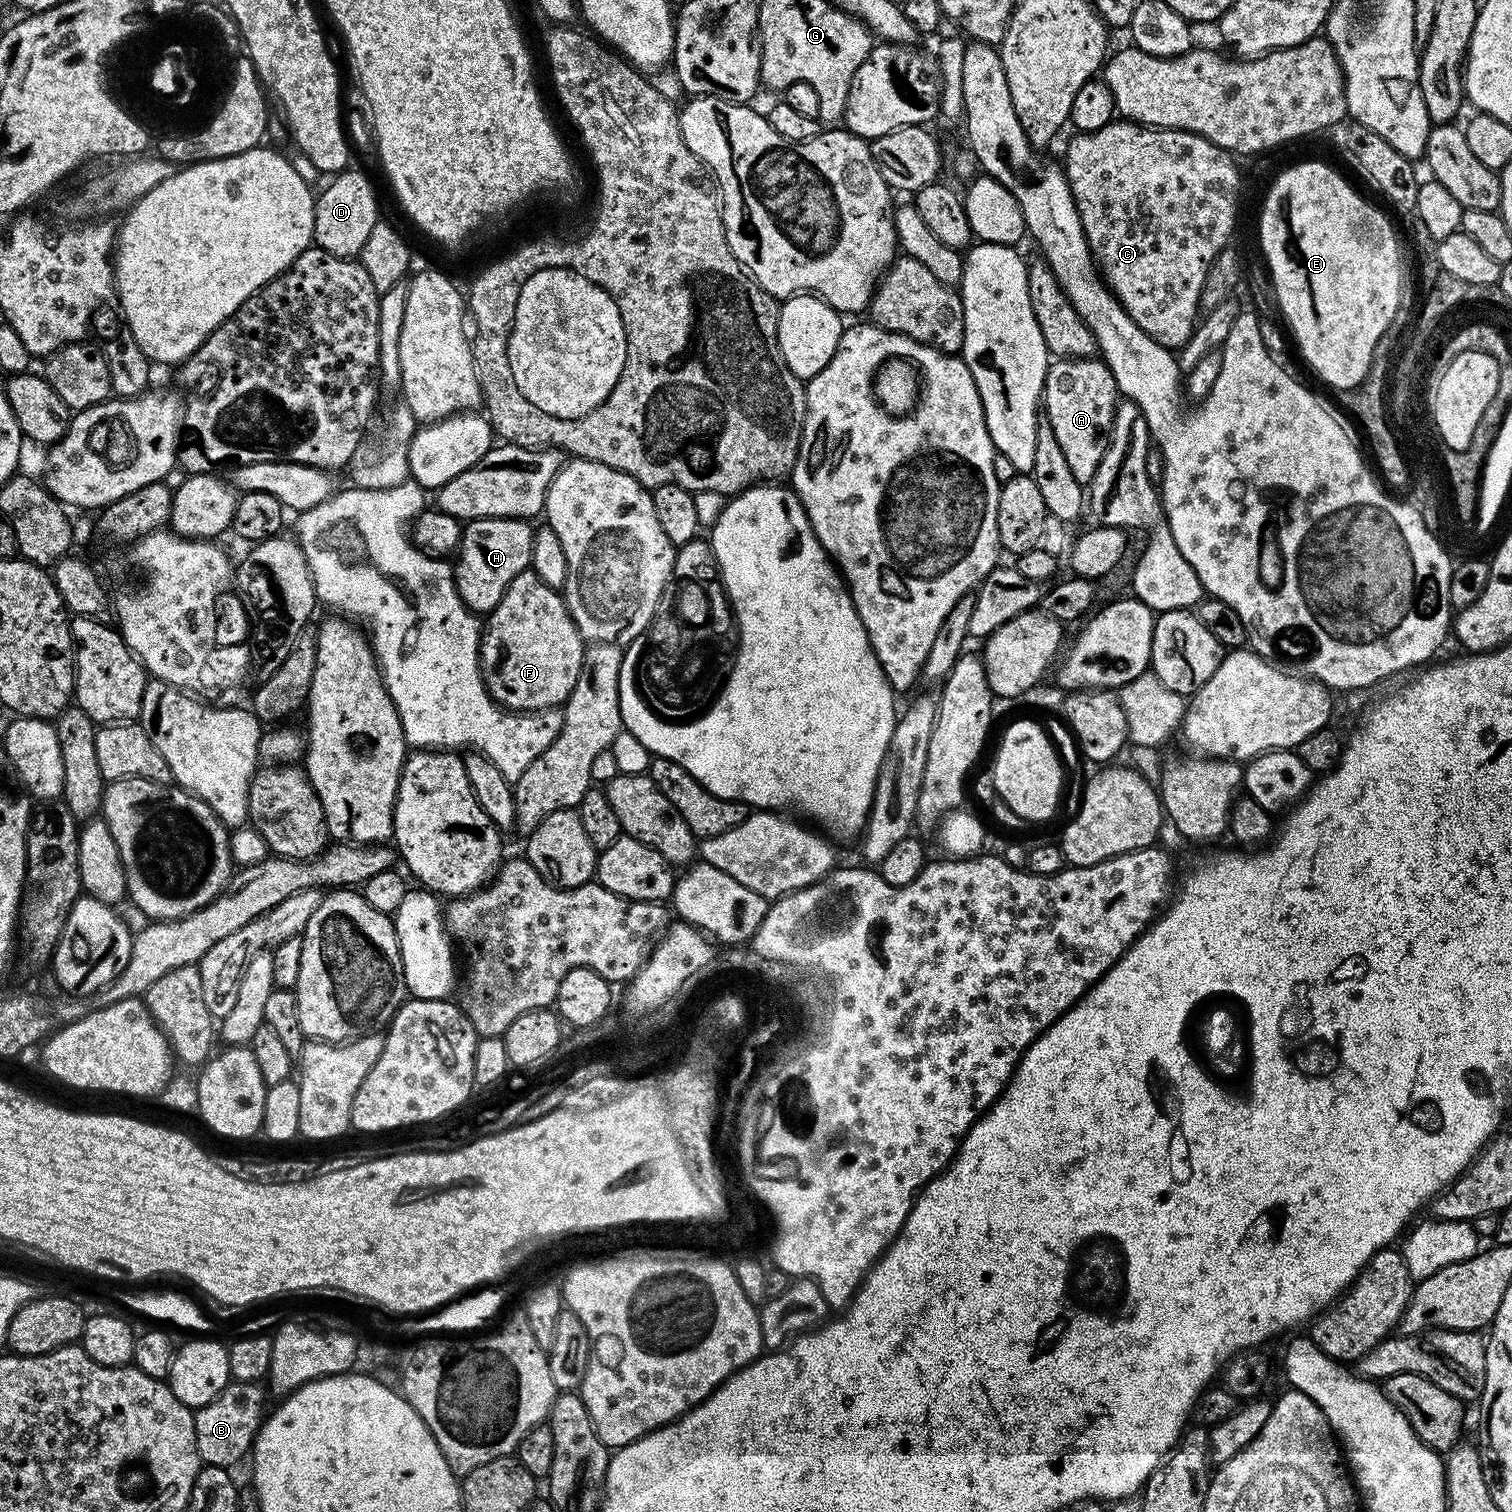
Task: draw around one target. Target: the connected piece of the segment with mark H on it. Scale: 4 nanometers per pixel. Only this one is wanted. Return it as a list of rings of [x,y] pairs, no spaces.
[[[486,516],[467,521],[460,533],[460,547],[454,556],[456,589],[462,602],[477,614],[487,614],[502,602],[502,594],[518,578],[529,571],[532,563],[533,525],[527,519],[511,520],[505,516]]]

